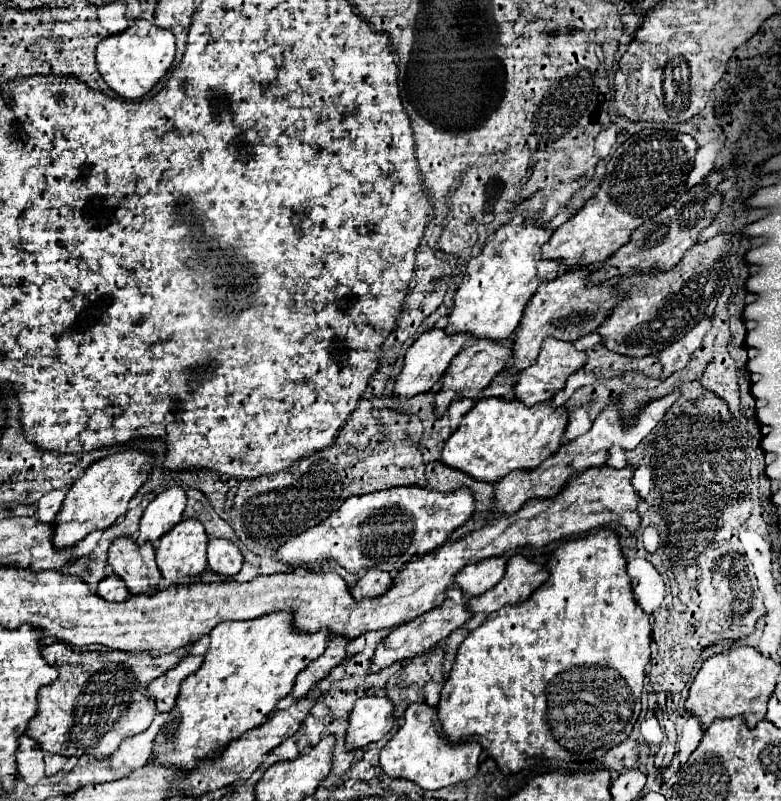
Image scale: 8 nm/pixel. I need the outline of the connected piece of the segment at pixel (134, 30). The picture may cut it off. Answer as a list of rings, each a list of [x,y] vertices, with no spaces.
[[[134,20],[126,32],[118,36],[106,36],[96,46],[96,66],[104,82],[122,98],[136,100],[152,90],[152,86],[168,72],[174,60],[174,34],[170,30],[158,28],[148,20]]]

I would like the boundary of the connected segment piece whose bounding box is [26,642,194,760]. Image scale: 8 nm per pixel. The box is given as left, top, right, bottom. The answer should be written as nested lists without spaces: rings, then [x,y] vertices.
[[[50,644],[42,648],[48,664],[58,668],[58,678],[38,690],[38,712],[30,720],[26,734],[40,744],[42,750],[62,756],[92,754],[106,758],[128,736],[144,732],[156,714],[154,698],[146,696],[152,680],[166,674],[182,658],[188,656],[194,644],[174,650],[172,654],[152,656],[150,652],[78,652],[66,644]]]

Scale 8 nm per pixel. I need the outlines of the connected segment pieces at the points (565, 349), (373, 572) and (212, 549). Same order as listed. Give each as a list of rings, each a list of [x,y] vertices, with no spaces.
[[[546,338],[542,342],[542,352],[538,356],[538,360],[528,366],[526,370],[522,370],[518,374],[518,382],[514,384],[514,394],[520,402],[524,402],[526,406],[534,406],[540,402],[546,402],[550,398],[554,398],[554,394],[558,390],[564,388],[566,378],[576,372],[580,366],[584,366],[586,362],[586,354],[576,350],[572,342],[562,342],[562,340],[554,340],[554,338]]]
[[[370,568],[366,574],[356,582],[356,586],[350,590],[350,594],[360,600],[360,598],[374,598],[386,592],[390,588],[392,576],[388,572],[382,572],[380,568]]]
[[[210,538],[208,540],[208,566],[226,578],[234,576],[240,572],[242,554],[232,540]]]

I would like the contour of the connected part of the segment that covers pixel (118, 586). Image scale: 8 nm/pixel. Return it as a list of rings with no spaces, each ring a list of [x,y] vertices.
[[[106,576],[100,584],[98,584],[98,594],[104,598],[104,600],[110,600],[110,602],[122,602],[130,596],[126,584],[122,584],[122,580],[118,580],[118,576]]]

